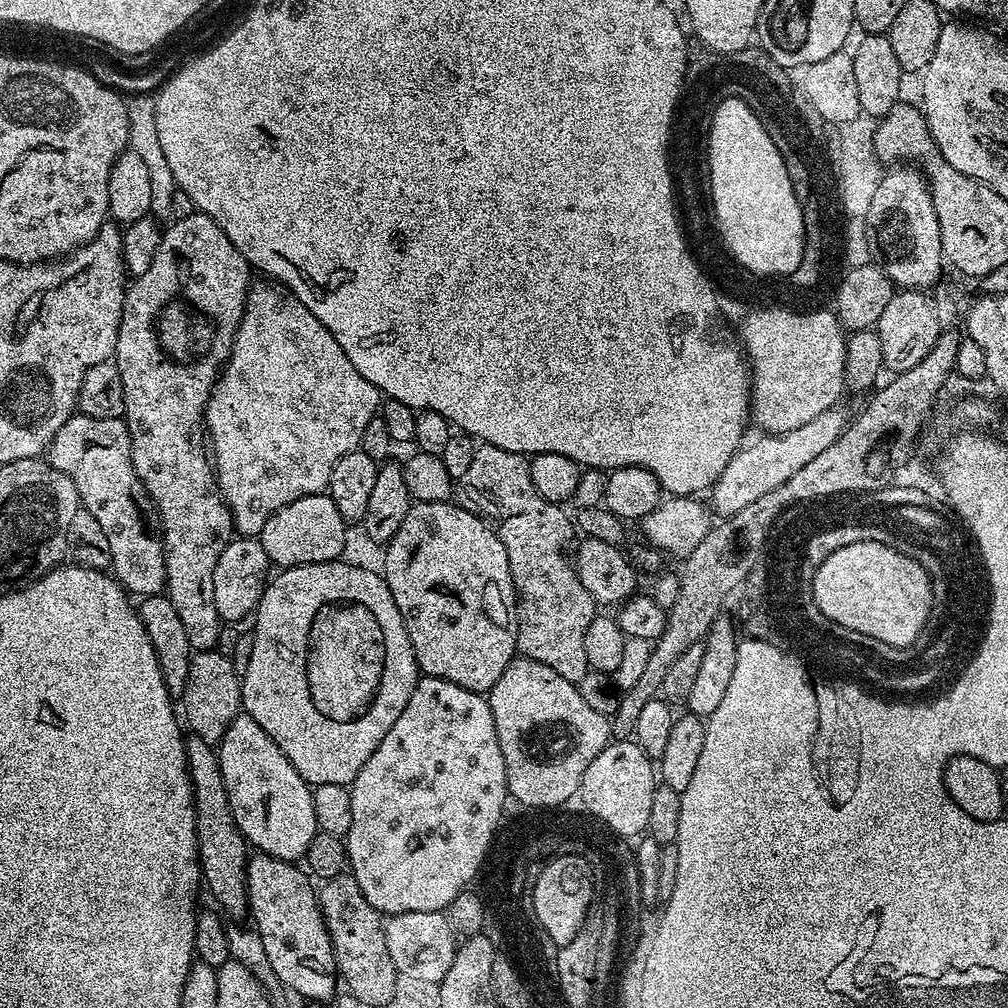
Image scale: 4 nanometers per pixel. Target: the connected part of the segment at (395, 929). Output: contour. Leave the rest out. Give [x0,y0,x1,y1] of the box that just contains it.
[384,911,458,985]

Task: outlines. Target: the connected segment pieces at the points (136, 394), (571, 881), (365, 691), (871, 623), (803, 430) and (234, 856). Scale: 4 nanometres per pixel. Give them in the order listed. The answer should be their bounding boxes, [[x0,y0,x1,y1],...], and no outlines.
[[114,211,254,650],[533,854,593,946],[240,559,422,786],[812,541,933,648],[708,407,850,518],[186,734,250,917]]

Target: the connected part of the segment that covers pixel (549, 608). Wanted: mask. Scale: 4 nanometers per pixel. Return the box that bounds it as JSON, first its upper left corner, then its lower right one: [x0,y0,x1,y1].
[454,443,598,685]

